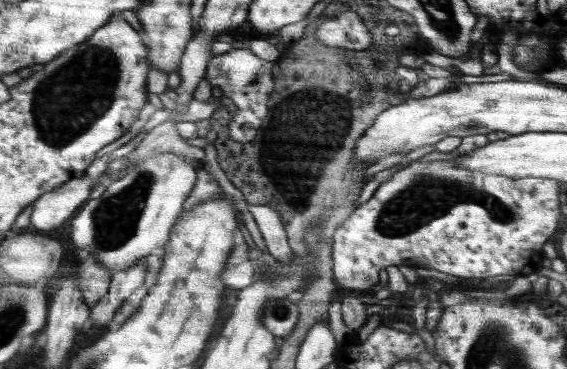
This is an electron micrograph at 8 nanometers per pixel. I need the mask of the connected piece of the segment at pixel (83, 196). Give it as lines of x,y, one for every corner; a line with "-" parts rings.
108,170
98,178
74,178
39,196
32,204
30,213
33,230
52,230
72,218
79,208
88,202
92,187
98,183
106,186
112,183

